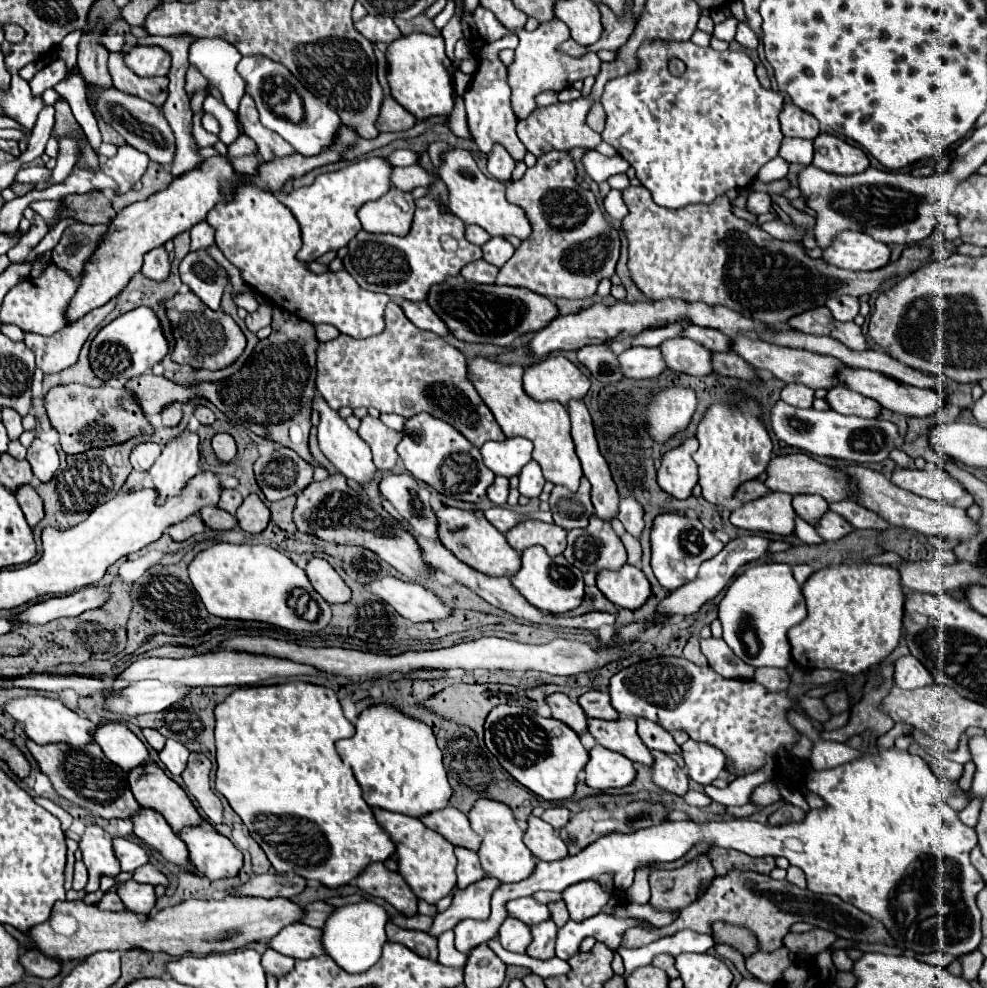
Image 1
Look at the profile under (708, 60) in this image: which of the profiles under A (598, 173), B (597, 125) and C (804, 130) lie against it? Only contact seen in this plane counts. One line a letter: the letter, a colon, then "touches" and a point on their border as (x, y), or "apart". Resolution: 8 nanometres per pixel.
A: touches (624, 159)
B: touches (605, 115)
C: touches (779, 121)

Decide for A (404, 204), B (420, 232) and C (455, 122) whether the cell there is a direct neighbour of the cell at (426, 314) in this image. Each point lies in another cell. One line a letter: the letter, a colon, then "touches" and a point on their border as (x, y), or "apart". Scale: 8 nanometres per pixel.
A: apart
B: touches (411, 300)
C: apart

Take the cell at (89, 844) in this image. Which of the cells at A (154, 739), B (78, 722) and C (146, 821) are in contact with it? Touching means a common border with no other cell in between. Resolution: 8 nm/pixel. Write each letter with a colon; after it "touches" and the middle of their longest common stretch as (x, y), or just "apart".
A: apart
B: apart
C: apart

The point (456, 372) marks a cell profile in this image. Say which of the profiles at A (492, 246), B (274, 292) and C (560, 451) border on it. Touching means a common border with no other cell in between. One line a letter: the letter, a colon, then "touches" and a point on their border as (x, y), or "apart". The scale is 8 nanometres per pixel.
A: apart
B: touches (371, 334)
C: touches (484, 401)

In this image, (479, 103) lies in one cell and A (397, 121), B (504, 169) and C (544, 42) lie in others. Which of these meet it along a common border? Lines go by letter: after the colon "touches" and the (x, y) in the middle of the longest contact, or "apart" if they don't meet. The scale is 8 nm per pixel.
A: apart
B: touches (506, 150)
C: touches (511, 93)

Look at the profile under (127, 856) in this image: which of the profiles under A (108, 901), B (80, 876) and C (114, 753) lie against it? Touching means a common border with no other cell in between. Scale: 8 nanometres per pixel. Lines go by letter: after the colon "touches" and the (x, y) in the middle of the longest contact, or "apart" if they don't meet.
A: apart
B: apart
C: apart

